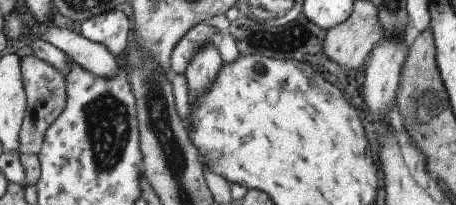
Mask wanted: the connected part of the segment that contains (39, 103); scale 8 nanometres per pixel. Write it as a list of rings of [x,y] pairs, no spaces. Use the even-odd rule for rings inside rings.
[[[33,54],[20,59],[20,74],[25,94],[25,111],[18,133],[18,151],[19,153],[37,154],[46,129],[58,118],[64,104],[66,104],[64,75],[50,63],[38,60]]]

